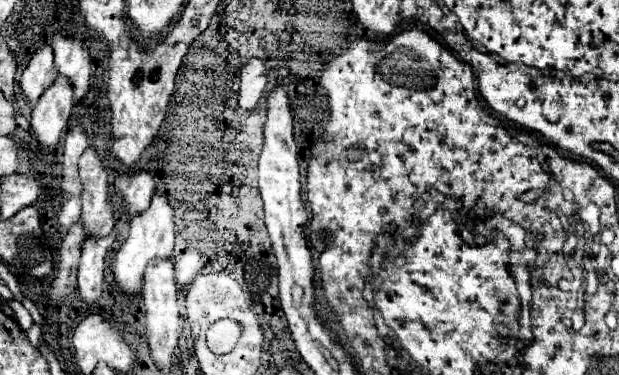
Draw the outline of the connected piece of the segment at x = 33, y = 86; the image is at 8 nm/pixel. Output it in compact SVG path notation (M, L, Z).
M43 44L41 48L37 48L33 52L33 56L19 80L25 100L31 106L35 106L39 96L51 86L55 76L57 76L57 72L55 72L55 64L53 64L53 48L49 44Z

